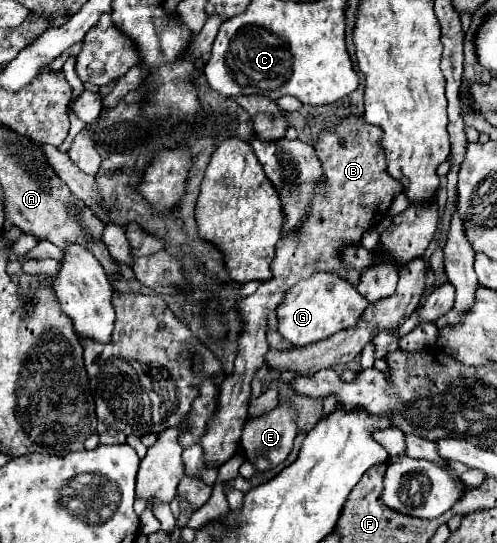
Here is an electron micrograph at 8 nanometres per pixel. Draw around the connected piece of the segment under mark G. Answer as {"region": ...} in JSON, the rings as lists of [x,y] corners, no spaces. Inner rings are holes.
{"region":[[[316,273],[304,281],[298,281],[294,287],[286,291],[284,301],[276,309],[278,331],[294,347],[304,347],[356,325],[366,307],[368,301],[360,297],[354,285],[350,285],[348,281],[344,281],[334,273]]]}

